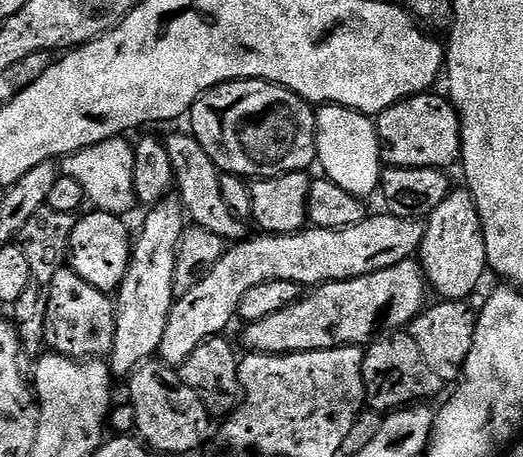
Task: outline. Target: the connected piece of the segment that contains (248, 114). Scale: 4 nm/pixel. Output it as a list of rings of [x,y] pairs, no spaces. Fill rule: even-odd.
[[[245,79],[217,85],[193,103],[191,117],[190,132],[198,139],[198,143],[202,143],[202,151],[210,155],[217,169],[236,177],[280,177],[284,173],[311,170],[311,165],[317,160],[316,114],[313,106],[297,93],[290,92],[283,85],[275,85],[272,81]]]

